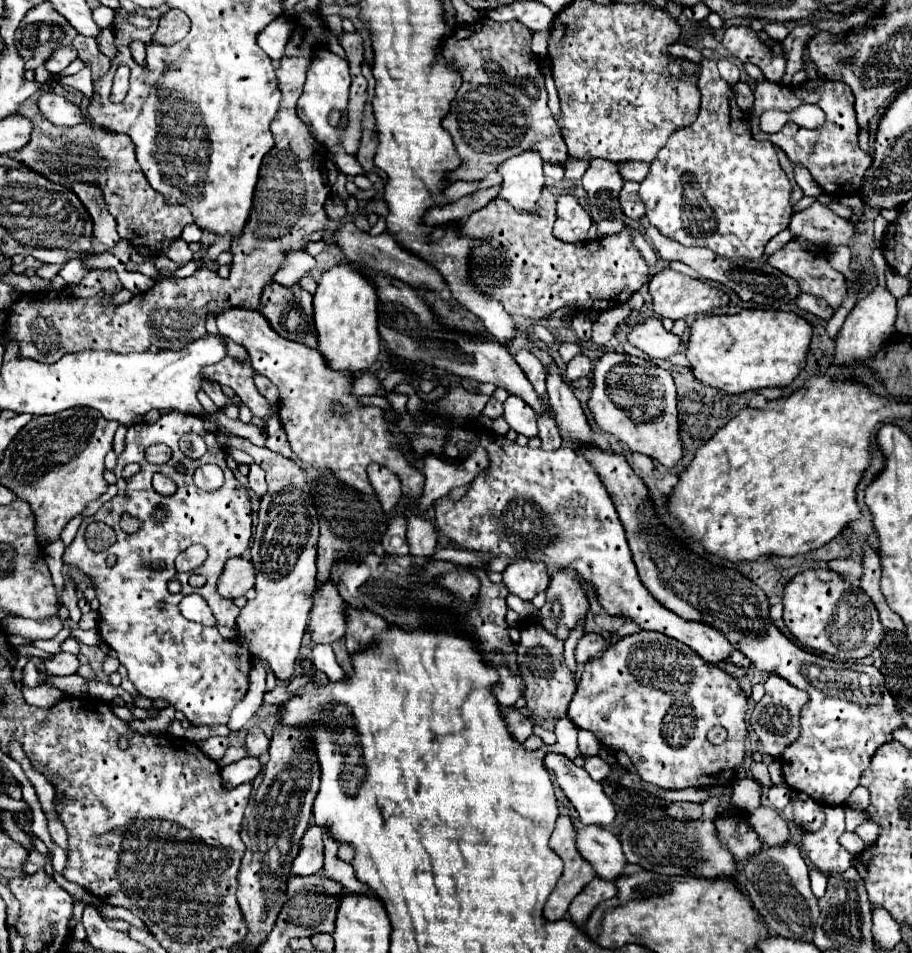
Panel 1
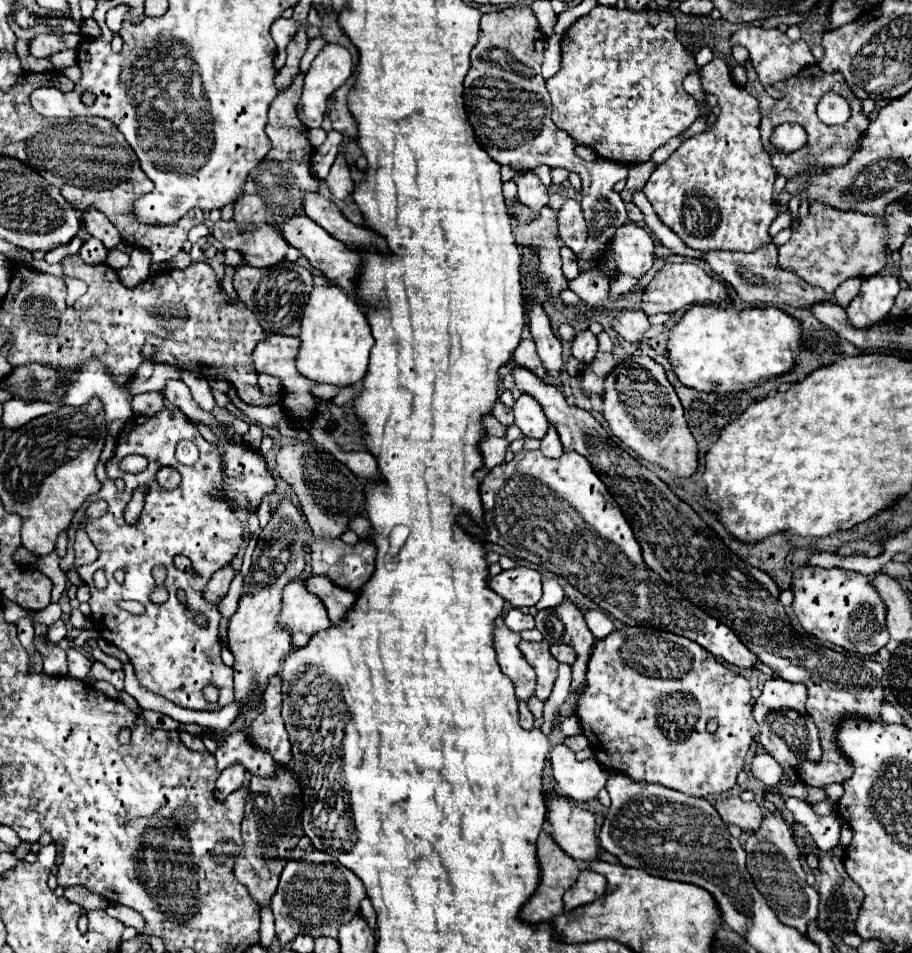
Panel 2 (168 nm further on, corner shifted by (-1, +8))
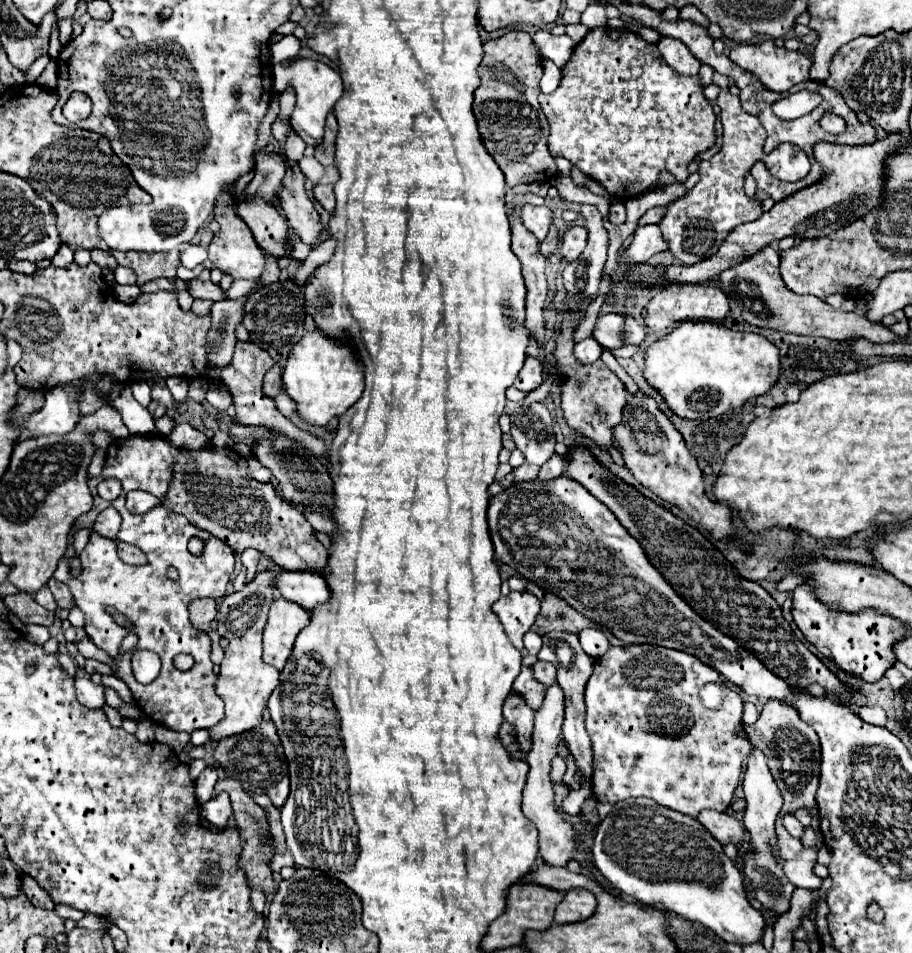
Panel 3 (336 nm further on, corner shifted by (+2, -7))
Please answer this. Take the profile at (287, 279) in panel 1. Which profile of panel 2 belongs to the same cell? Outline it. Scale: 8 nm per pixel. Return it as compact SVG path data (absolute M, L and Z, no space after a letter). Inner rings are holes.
M219 221L213 225L213 235L227 249L243 253L251 267L273 267L281 263L291 247L271 225L241 229L235 221Z

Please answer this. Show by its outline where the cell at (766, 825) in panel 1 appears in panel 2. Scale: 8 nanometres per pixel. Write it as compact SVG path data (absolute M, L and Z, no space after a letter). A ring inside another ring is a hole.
M729 795L727 799L715 799L713 805L725 823L735 823L749 835L761 827L765 817L763 807L757 805L757 801L745 803L737 795Z

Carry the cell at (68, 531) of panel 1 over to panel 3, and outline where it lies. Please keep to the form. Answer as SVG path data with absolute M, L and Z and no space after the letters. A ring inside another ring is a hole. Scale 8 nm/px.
M44 586L40 592L36 592L36 602L40 604L40 606L44 606L46 610L56 610L56 602L54 602L54 598L52 598L52 592L50 592L50 588L48 586Z

